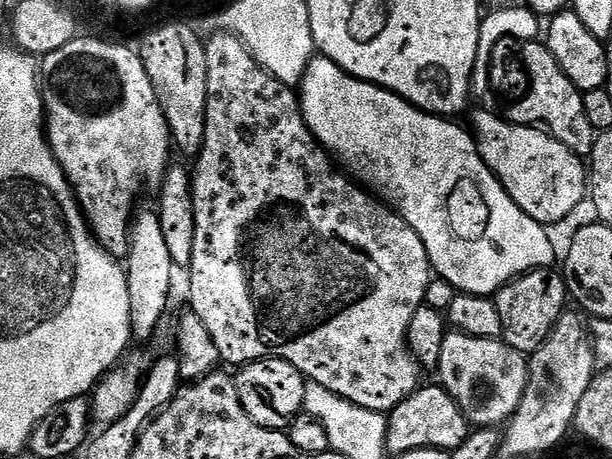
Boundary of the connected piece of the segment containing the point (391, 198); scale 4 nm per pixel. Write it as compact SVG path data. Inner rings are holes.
M316 54L310 59L308 70L302 75L300 103L302 105L302 116L306 119L307 126L310 127L312 134L317 138L319 144L330 153L331 157L361 187L373 194L377 199L385 202L399 216L403 216L406 219L408 226L412 226L412 230L416 230L416 234L420 234L420 238L428 250L431 269L441 279L448 281L459 293L468 296L493 297L504 285L518 279L518 277L523 276L526 272L530 272L533 268L548 268L555 263L553 261L554 244L550 241L549 234L546 233L549 232L547 225L528 218L528 214L524 214L524 210L520 210L520 206L516 206L516 202L512 202L512 198L504 190L504 186L494 177L494 171L483 162L473 135L467 129L465 132L460 125L454 124L458 122L450 118L443 118L424 112L421 108L415 108L407 100L403 100L402 97L397 96L394 92L389 92L386 88L380 88L378 85L370 84L366 80L358 80L355 76L349 76L343 68L336 66L336 62L332 62L328 57L321 54Z

